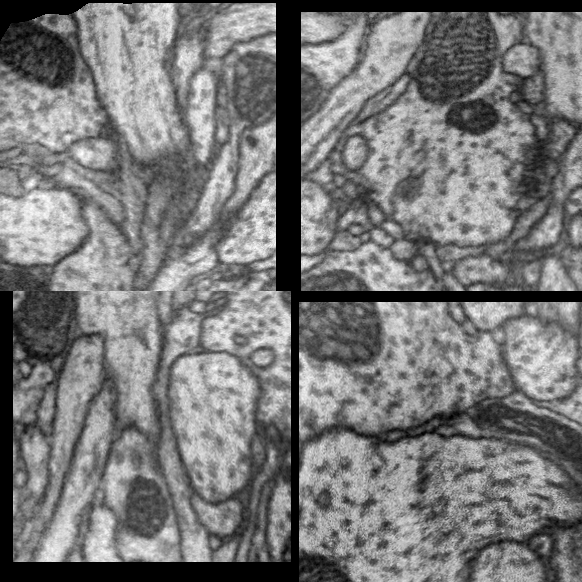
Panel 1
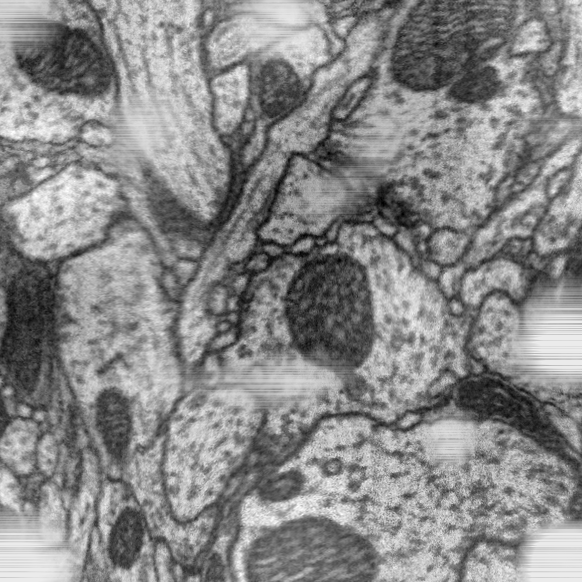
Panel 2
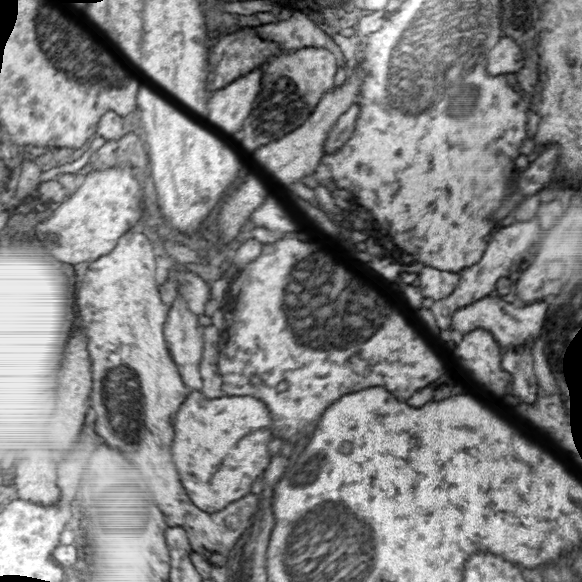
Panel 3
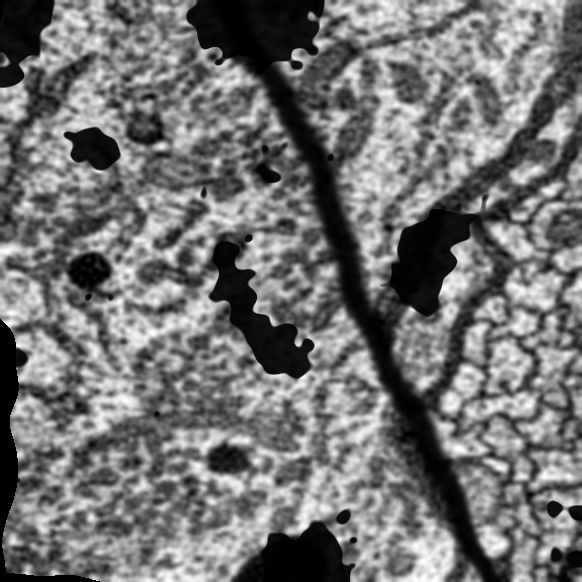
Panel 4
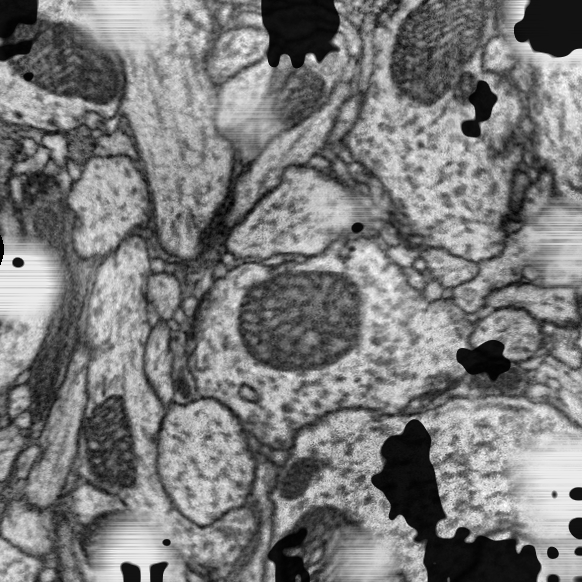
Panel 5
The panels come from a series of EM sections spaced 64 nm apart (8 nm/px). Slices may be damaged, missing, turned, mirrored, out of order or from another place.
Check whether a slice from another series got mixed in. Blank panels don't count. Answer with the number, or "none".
4

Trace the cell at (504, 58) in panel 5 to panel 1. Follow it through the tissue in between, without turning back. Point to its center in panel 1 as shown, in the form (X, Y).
(523, 61)

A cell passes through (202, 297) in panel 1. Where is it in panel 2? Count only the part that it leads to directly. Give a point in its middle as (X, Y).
(218, 295)

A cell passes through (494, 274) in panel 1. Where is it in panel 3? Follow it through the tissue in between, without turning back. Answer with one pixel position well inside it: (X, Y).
(432, 284)

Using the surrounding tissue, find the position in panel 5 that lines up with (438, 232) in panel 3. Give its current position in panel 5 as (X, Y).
(452, 224)

